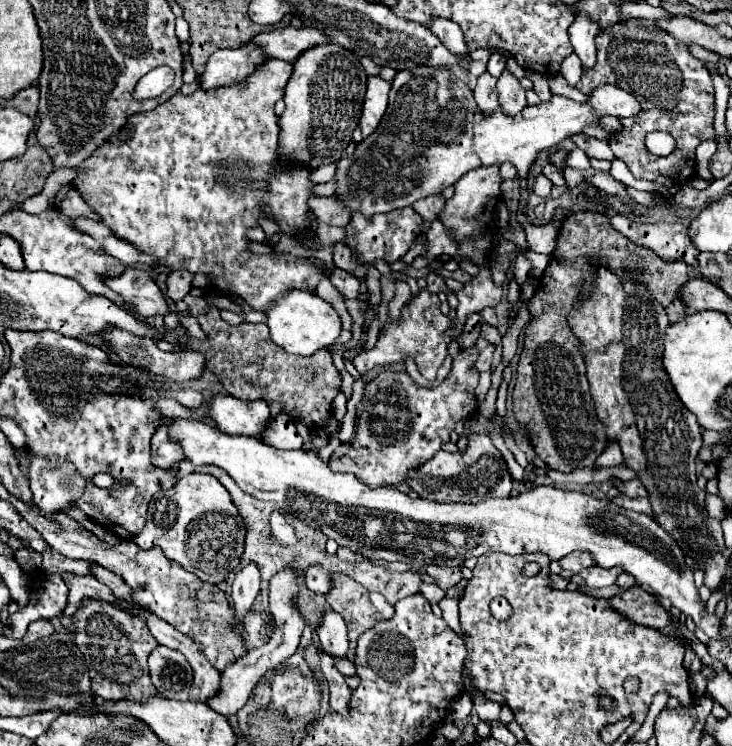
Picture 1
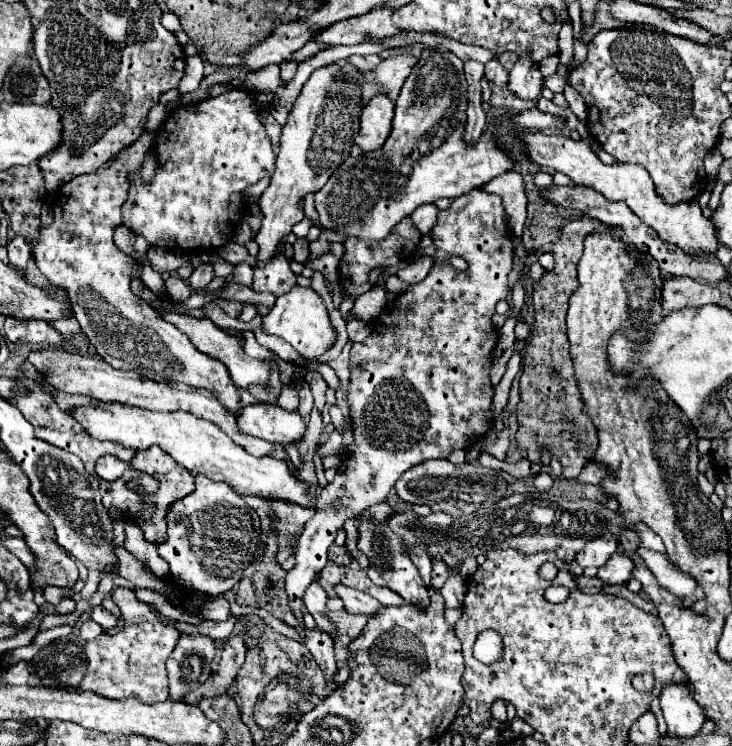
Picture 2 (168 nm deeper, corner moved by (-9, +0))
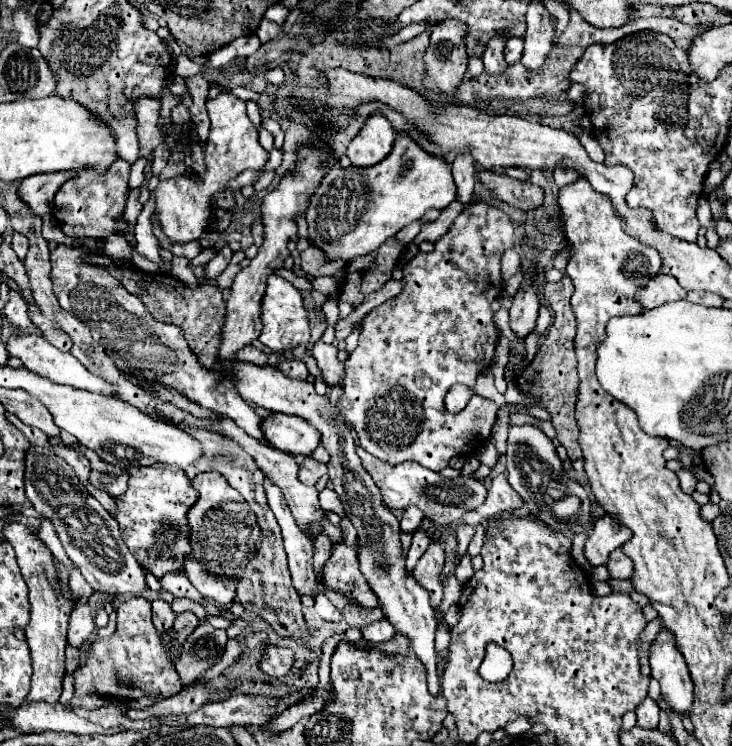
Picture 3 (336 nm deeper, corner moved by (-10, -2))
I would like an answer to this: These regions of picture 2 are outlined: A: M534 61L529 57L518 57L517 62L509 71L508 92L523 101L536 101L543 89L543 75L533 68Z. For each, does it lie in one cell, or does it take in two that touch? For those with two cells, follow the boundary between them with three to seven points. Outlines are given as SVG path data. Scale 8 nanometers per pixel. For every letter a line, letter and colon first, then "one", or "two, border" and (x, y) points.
A: one

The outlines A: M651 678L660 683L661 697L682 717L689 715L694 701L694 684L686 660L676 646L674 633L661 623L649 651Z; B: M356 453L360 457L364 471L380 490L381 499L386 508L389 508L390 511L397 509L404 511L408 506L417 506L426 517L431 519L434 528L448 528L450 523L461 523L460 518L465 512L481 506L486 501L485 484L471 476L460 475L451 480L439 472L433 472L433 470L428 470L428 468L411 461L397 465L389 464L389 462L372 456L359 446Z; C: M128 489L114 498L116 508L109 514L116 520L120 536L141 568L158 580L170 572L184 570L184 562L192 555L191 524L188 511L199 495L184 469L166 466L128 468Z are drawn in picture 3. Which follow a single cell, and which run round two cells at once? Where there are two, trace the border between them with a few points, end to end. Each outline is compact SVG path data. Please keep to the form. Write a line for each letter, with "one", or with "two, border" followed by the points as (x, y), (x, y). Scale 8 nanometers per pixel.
A: one
B: one
C: one

